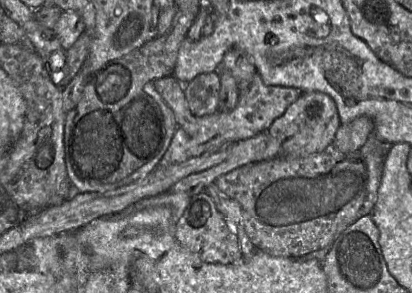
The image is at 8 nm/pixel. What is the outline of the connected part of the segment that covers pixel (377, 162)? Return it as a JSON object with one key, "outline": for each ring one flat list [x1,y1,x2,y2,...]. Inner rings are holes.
{"outline":[[372,133,363,147,358,150,367,170,366,198,360,210,360,216,372,215,384,171,384,146,387,145]]}

